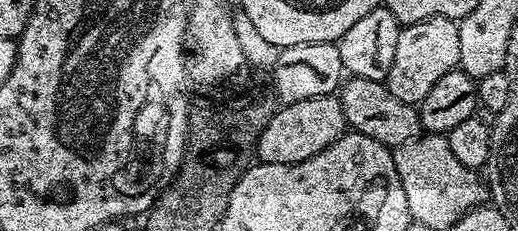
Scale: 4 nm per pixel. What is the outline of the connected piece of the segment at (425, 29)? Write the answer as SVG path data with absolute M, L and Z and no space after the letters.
M428 17L419 23L408 23L402 27L400 37L396 41L396 57L392 60L392 69L384 80L386 88L392 93L392 97L400 97L400 101L420 105L424 97L428 97L432 85L444 77L444 73L455 70L460 61L460 33L455 20L448 17Z

